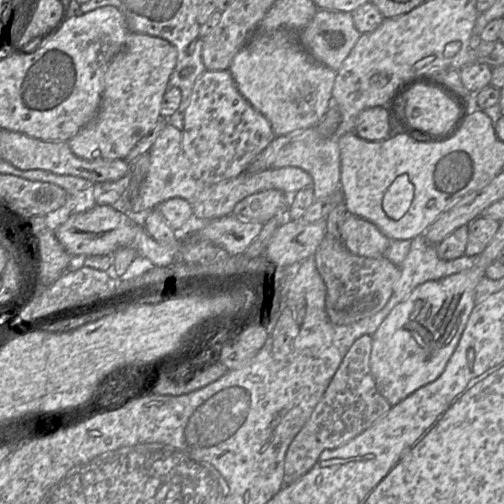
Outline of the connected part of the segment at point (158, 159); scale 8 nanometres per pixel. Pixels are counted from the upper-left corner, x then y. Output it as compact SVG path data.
M166 120L166 124L150 147L150 166L140 183L136 194L126 199L126 192L114 206L125 213L125 209L134 212L155 209L160 203L172 199L187 200L198 218L212 220L232 214L237 203L245 197L269 189L283 191L287 195L294 195L303 188L313 188L313 179L310 174L298 167L284 167L266 169L258 172L245 171L237 177L222 180L216 183L206 183L200 180L182 148L182 130Z

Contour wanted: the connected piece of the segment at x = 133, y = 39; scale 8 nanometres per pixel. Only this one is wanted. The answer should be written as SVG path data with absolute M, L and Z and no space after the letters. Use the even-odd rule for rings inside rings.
M130 32L127 41L110 61L104 78L102 102L95 119L68 141L69 148L86 160L125 159L137 142L151 132L161 117L161 103L177 60L176 48L167 40Z

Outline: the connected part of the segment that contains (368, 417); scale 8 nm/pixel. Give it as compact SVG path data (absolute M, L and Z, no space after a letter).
M372 336L358 338L344 356L323 397L288 447L284 464L284 485L309 472L324 451L335 449L373 425L392 407L381 395L370 369Z

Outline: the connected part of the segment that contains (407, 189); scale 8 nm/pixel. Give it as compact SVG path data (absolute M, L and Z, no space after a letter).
M400 175L386 190L382 208L390 219L399 220L410 208L413 198L414 185L407 175Z

